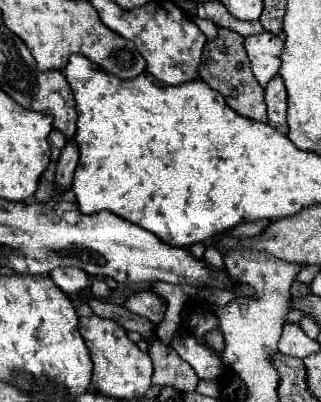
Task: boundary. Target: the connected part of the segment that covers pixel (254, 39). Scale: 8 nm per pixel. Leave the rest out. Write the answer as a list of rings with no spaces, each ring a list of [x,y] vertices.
[[[261,33],[245,37],[245,49],[251,59],[253,75],[261,87],[265,87],[275,75],[279,75],[281,67],[281,53],[283,53],[283,39],[273,33]]]

